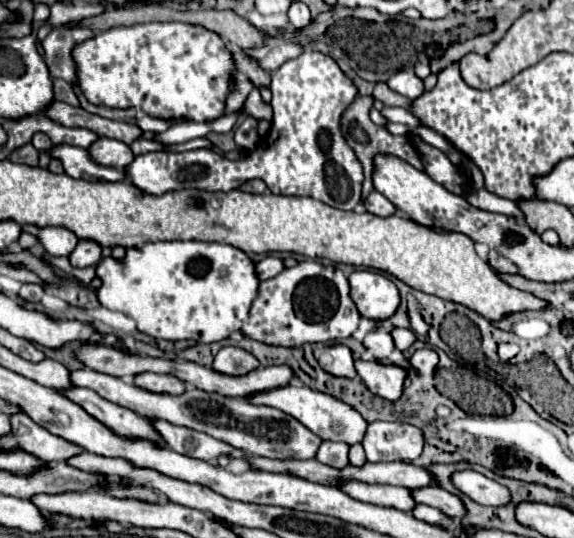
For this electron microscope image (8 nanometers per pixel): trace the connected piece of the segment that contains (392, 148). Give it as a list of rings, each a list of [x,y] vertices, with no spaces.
[[[357,95],[357,99],[353,101],[353,107],[349,107],[349,111],[345,113],[345,119],[341,119],[341,127],[345,131],[345,139],[349,143],[349,147],[355,151],[357,159],[361,161],[363,165],[363,171],[365,171],[365,181],[363,181],[363,187],[365,185],[371,185],[373,187],[373,171],[375,171],[375,157],[377,155],[395,155],[403,161],[407,161],[409,165],[413,165],[415,169],[419,171],[425,171],[423,169],[423,163],[421,163],[421,157],[411,141],[411,137],[405,137],[405,135],[391,135],[387,129],[381,129],[377,127],[369,113],[373,109],[373,97],[363,97],[363,95]]]

